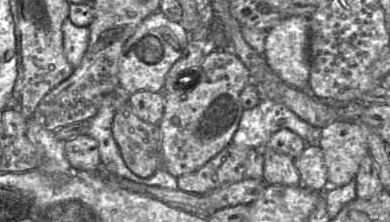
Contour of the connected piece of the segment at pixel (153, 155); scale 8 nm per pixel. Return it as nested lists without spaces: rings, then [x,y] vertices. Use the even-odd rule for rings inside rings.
[[[126,103],[116,111],[112,134],[126,166],[137,176],[148,178],[161,167],[161,133],[158,125],[140,119],[131,105]]]

